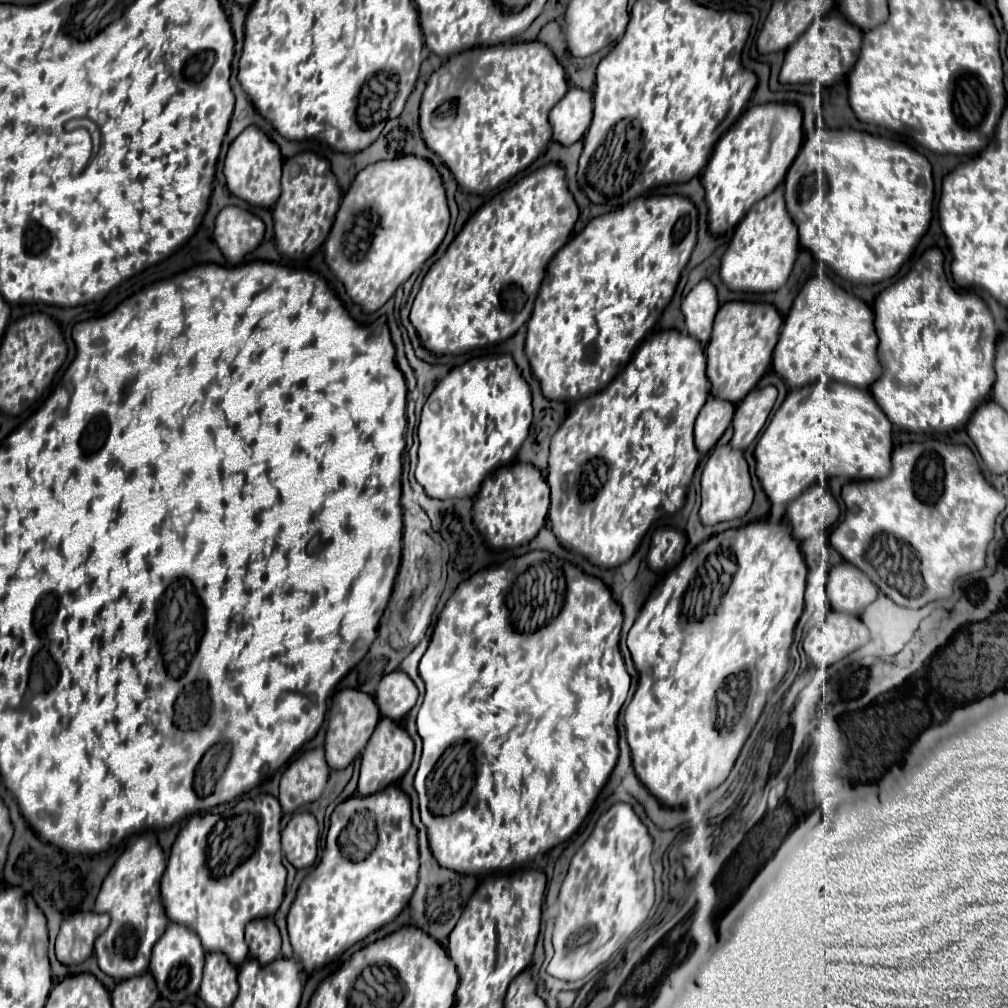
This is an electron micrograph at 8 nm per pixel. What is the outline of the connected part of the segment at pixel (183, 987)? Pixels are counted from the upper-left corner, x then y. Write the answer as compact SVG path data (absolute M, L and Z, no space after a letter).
M169 923L167 933L159 939L159 945L155 945L155 953L153 953L151 965L149 965L149 973L155 977L161 997L165 997L173 1003L181 1003L181 1001L193 997L201 985L203 959L205 959L205 951L201 947L199 937L195 937L195 933L191 933L191 929L187 929L185 925Z

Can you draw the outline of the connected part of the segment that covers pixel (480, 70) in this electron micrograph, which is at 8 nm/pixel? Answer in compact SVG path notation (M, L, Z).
M541 41L515 43L509 47L475 47L463 51L443 63L441 69L427 81L419 109L423 141L443 159L463 191L481 195L525 171L547 149L551 143L551 125L547 115L553 105L565 97L567 89L569 83L563 65L559 65L553 51Z

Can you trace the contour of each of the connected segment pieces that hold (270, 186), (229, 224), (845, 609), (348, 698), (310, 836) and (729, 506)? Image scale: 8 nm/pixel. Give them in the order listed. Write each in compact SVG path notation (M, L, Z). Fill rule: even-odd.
M247 127L229 147L225 157L225 181L231 195L243 199L249 205L271 209L279 199L279 181L281 181L283 157L279 147L259 129Z
M225 207L215 221L213 239L231 267L239 265L247 253L255 251L265 235L259 217L239 207Z
M839 563L831 569L827 581L827 597L833 611L861 617L863 609L875 601L879 589L859 569Z
M343 689L333 697L331 711L329 711L329 723L327 723L327 739L325 739L325 759L331 769L345 769L349 763L359 757L359 753L365 749L375 725L379 723L379 707L371 697L365 693L359 693L355 689Z
M295 813L281 835L281 845L287 861L295 869L311 867L317 859L319 827L311 813Z
M729 445L725 447L715 447L703 465L703 475L701 475L701 509L699 517L703 525L717 525L723 521L733 521L743 517L753 503L753 487L751 487L751 477L747 469L747 461L743 453L737 449L731 449Z

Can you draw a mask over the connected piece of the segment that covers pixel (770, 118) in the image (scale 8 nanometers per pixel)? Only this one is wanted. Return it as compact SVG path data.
M765 103L749 107L719 139L705 167L701 183L709 207L709 231L723 235L735 229L753 203L761 201L785 179L803 143L803 115L795 105Z

